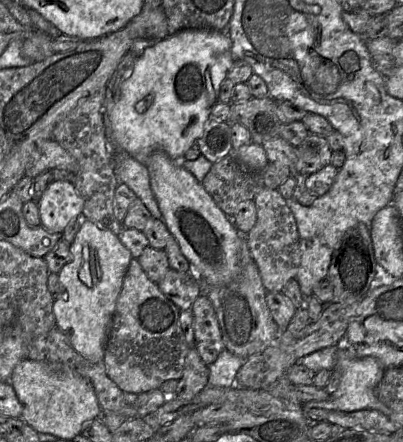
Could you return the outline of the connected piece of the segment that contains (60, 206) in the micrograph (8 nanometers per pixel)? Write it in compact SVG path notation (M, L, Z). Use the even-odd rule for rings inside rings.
M56 181L48 186L37 202L41 225L51 232L62 234L83 211L83 200L74 184Z

